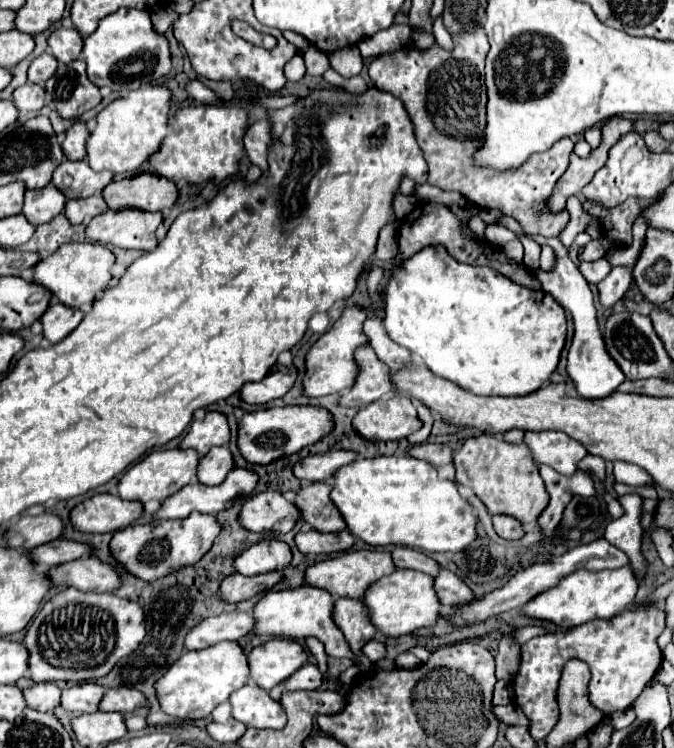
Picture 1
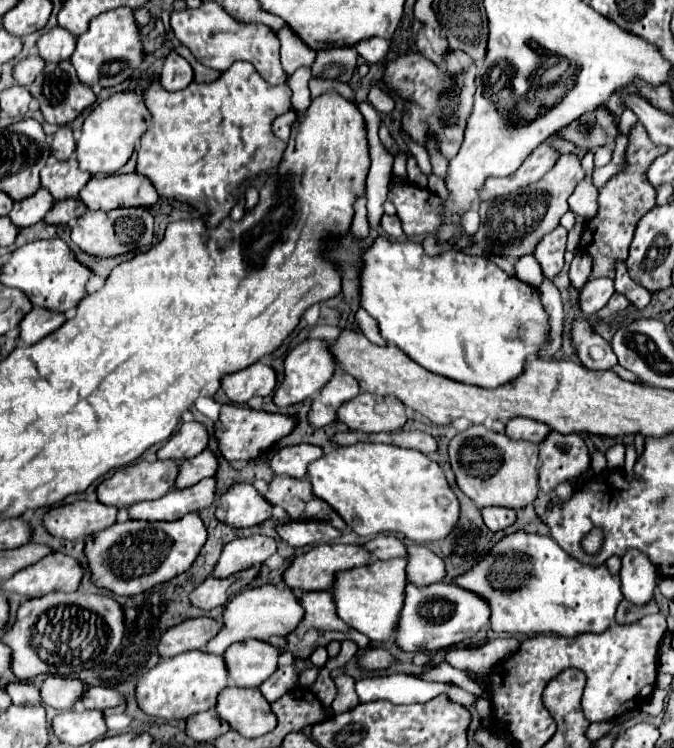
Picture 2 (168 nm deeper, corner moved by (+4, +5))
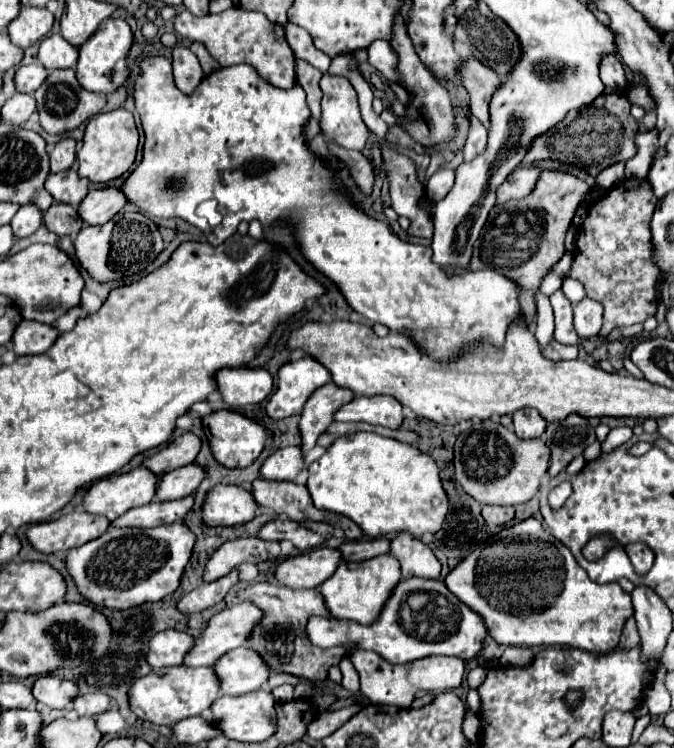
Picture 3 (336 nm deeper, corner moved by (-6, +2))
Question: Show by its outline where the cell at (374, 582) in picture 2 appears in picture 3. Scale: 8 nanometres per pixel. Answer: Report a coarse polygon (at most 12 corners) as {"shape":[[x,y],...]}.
{"shape":[[392,555],[342,561],[324,585],[330,615],[370,625],[398,581]]}

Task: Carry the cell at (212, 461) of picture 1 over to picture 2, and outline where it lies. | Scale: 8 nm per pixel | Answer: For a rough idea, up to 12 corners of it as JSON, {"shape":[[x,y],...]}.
{"shape":[[212,450],[180,464],[176,488],[188,488],[212,478],[218,458]]}

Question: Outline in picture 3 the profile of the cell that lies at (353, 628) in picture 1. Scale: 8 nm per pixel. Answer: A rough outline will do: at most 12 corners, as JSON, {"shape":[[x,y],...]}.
{"shape":[[254,583],[236,595],[264,613],[250,633],[270,671],[322,683],[346,647],[314,653],[316,589]]}

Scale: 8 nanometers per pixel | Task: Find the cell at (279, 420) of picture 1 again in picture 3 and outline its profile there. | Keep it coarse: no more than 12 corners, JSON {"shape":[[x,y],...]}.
{"shape":[[228,409],[204,415],[214,459],[252,465],[270,437]]}

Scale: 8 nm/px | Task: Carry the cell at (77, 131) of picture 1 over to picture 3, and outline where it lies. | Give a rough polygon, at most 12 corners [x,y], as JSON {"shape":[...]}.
{"shape":[[66,137],[50,153],[50,173],[70,169],[76,141]]}

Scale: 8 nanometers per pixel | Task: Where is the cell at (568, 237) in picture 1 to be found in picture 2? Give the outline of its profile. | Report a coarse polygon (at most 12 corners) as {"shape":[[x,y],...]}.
{"shape":[[564,226],[546,234],[534,258],[548,278],[564,266]]}

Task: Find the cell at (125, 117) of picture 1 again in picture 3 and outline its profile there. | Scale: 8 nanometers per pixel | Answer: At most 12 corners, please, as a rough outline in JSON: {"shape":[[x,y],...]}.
{"shape":[[122,107],[92,117],[80,177],[108,183],[132,167],[138,129]]}

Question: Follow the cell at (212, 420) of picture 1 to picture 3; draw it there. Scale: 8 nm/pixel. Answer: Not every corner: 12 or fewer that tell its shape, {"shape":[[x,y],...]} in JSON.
{"shape":[[184,433],[142,465],[154,475],[190,465],[200,439]]}

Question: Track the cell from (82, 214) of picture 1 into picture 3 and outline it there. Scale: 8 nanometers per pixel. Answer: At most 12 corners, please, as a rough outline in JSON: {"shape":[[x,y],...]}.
{"shape":[[54,203],[44,213],[44,227],[58,237],[82,229],[76,209]]}

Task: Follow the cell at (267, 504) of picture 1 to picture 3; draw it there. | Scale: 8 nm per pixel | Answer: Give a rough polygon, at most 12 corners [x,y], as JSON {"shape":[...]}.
{"shape":[[240,485],[206,493],[202,521],[230,527],[250,521],[256,501]]}

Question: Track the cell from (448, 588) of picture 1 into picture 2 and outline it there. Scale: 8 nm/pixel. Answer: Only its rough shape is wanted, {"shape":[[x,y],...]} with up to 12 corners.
{"shape":[[408,546],[408,580],[428,586],[446,578],[444,560]]}

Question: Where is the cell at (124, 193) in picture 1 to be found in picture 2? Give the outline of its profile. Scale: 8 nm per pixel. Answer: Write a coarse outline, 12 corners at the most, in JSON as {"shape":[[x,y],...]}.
{"shape":[[138,172],[92,178],[88,210],[150,208],[160,200]]}

